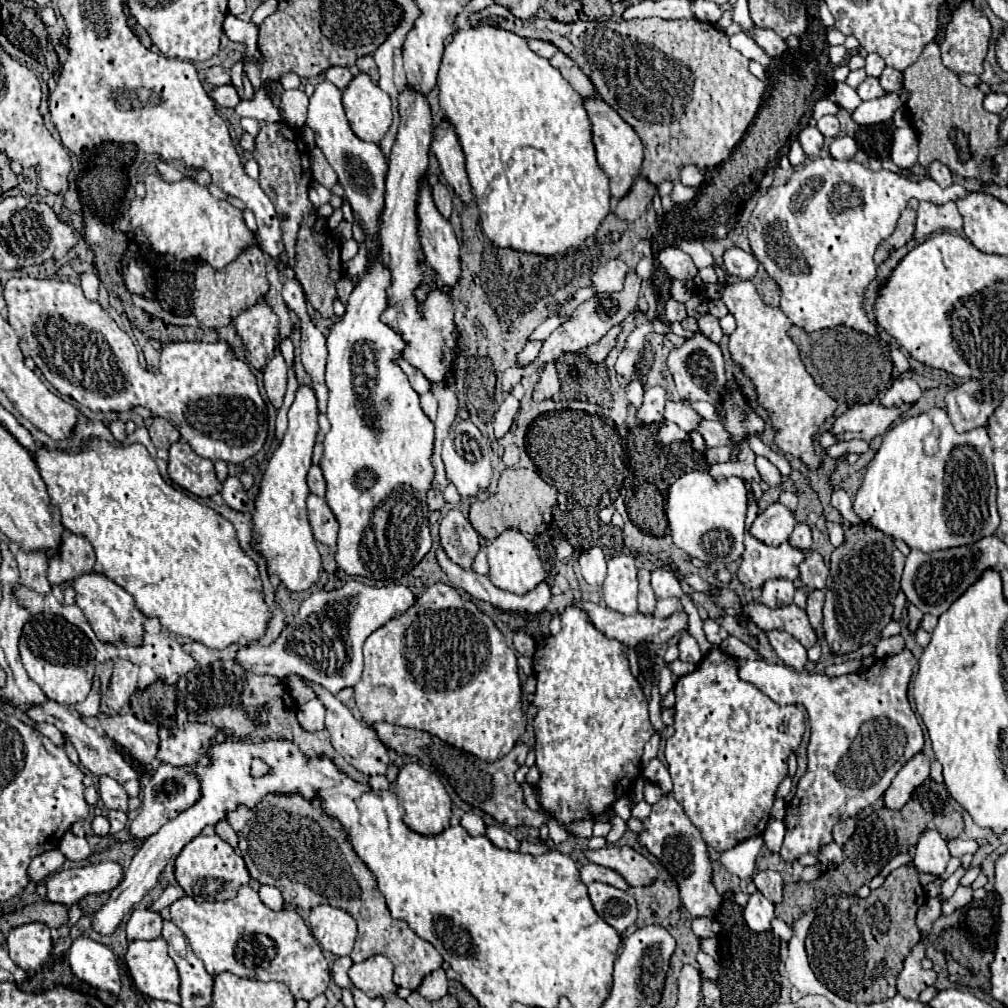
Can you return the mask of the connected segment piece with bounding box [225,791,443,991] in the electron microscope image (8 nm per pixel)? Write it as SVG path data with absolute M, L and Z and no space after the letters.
M299 791L267 793L251 809L239 805L227 811L225 819L239 835L239 851L253 879L261 885L277 887L287 905L313 909L315 905L329 903L331 907L347 911L357 921L359 935L351 953L355 963L385 955L395 965L395 985L411 991L421 985L427 973L441 967L443 959L435 947L421 939L405 921L391 917L385 897L377 889L375 875L357 857L341 823L323 811L319 795L309 801Z

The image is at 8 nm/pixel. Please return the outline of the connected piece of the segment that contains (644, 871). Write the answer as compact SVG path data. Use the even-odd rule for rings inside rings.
M607 845L597 851L585 851L585 857L597 865L615 869L631 887L645 887L657 879L657 867L633 847Z

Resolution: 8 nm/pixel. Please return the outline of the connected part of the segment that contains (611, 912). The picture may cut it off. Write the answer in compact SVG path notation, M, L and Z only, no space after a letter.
M591 883L589 897L599 917L605 919L619 933L623 933L629 925L635 923L637 905L635 905L635 899L627 891L621 891L607 883Z

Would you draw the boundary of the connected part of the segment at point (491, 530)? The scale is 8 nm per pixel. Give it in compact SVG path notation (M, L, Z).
M505 471L499 477L497 493L487 503L473 503L469 509L469 521L473 529L487 541L493 541L505 529L519 529L527 535L541 535L551 525L553 505L557 503L557 489L547 485L537 473Z

